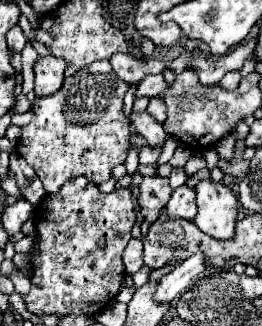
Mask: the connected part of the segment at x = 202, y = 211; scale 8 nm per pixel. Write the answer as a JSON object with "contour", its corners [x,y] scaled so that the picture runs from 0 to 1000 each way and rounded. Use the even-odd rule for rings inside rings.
{"contour":[[[786,546],[748,564],[756,656],[740,687],[809,730],[863,736],[893,724],[893,687],[908,656],[908,607],[847,558]]]}

